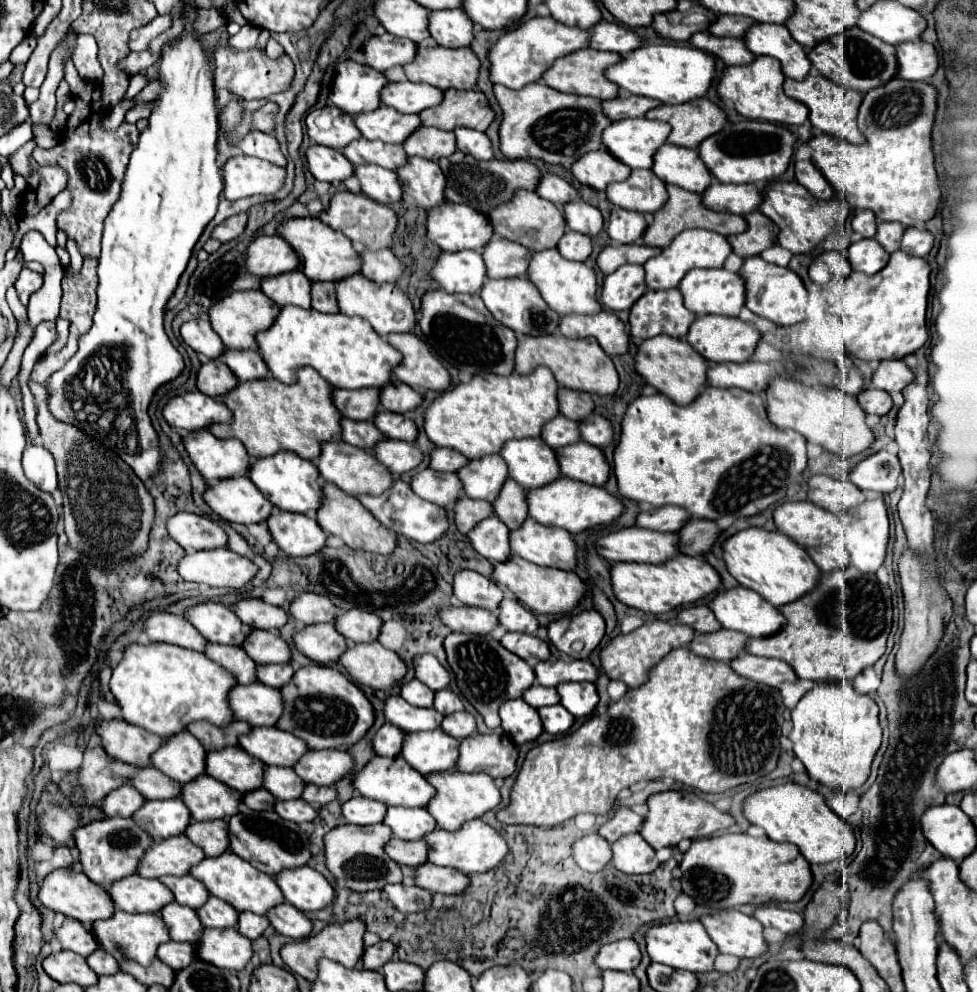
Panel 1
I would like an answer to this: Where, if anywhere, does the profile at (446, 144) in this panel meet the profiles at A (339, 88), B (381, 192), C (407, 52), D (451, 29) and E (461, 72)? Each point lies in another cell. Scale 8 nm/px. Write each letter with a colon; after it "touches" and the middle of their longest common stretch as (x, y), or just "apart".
A: apart
B: apart
C: apart
D: apart
E: apart

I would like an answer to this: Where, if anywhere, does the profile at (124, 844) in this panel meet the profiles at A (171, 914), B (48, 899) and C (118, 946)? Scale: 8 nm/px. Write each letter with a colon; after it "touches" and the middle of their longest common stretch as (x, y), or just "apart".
A: apart
B: touches (93, 881)
C: apart

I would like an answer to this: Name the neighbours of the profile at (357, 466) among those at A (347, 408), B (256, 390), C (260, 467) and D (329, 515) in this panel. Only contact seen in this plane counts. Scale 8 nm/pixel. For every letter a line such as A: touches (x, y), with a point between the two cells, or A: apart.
A: apart
B: touches (321, 443)
C: touches (317, 470)
D: touches (339, 488)

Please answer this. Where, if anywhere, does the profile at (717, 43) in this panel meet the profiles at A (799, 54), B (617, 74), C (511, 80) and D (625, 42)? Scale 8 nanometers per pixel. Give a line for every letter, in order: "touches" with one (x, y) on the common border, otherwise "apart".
A: touches (747, 47)
B: touches (702, 50)
C: apart
D: apart

